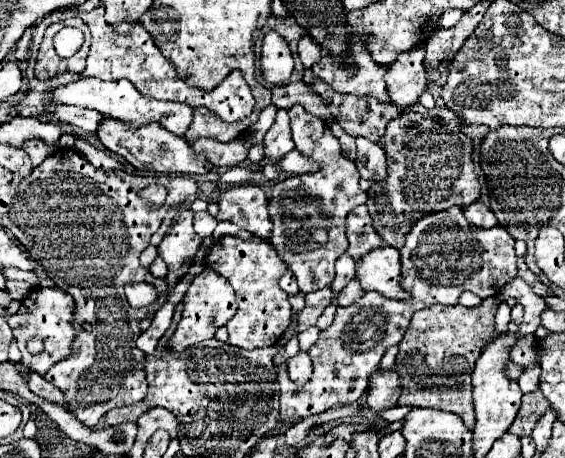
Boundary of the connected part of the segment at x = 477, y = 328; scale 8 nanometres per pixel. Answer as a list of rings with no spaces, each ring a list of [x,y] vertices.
[[[488,297],[480,307],[432,305],[414,313],[410,327],[400,343],[396,371],[402,381],[398,405],[430,407],[460,415],[468,429],[474,427],[470,375],[480,351],[494,337],[494,317],[500,305],[498,297]]]

